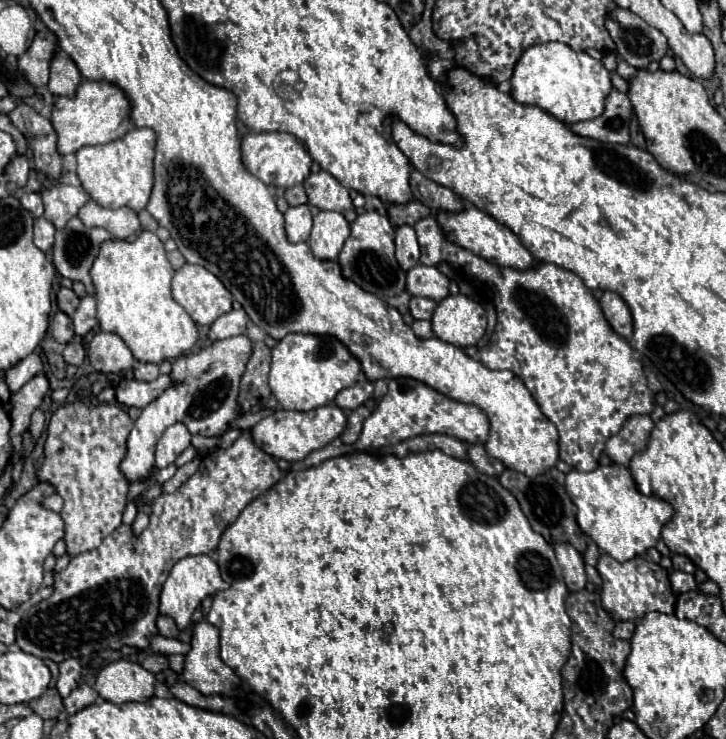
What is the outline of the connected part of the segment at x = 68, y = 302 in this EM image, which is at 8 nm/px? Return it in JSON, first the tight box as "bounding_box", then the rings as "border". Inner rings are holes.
{"bounding_box":[56,287,80,315],"border":[[[60,287],[60,291],[58,291],[58,295],[56,295],[56,301],[58,301],[58,307],[66,313],[66,315],[74,315],[74,311],[76,311],[76,307],[78,307],[78,303],[80,303],[80,299],[76,297],[76,293],[72,291],[72,289],[66,289],[66,287]]]}

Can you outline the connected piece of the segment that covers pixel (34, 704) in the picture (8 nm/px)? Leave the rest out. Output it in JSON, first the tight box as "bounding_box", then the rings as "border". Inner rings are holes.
{"bounding_box":[30,689,64,719],"border":[[[48,689],[42,697],[30,701],[30,707],[34,709],[36,715],[40,715],[42,719],[56,719],[64,707],[62,707],[62,697],[56,689]]]}

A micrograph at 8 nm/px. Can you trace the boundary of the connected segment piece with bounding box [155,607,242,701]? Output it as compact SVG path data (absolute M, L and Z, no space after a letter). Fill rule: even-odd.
M200 607L194 611L192 615L192 641L190 641L190 651L186 655L186 667L184 673L178 675L171 671L160 672L155 675L156 680L167 684L169 687L177 681L186 681L188 685L194 685L200 693L226 693L226 697L234 697L238 701L238 693L234 693L234 685L238 685L238 689L242 687L238 675L220 659L220 649L218 649L218 629L208 623L200 611Z

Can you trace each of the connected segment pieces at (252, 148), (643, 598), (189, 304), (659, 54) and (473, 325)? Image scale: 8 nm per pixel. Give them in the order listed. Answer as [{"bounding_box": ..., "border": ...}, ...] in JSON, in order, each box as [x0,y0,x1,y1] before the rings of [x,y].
[{"bounding_box":[240,133,312,187],"border":[[[248,133],[240,141],[244,167],[270,187],[294,187],[310,175],[312,157],[304,143],[290,133]]]},{"bounding_box":[596,555,676,621],"border":[[[602,555],[596,565],[602,577],[602,607],[614,617],[614,621],[638,621],[646,613],[674,613],[676,595],[670,589],[666,571],[644,557],[634,557],[630,561],[614,561],[610,555]]]},{"bounding_box":[172,263,232,325],"border":[[[186,263],[172,279],[172,297],[198,325],[212,325],[232,309],[232,293],[202,265]]]},{"bounding_box":[606,7,668,69],"border":[[[620,7],[608,11],[606,29],[616,43],[620,59],[636,69],[644,69],[652,61],[660,61],[668,51],[666,37],[632,11]]]},{"bounding_box":[432,295,486,347],"border":[[[448,295],[432,315],[432,331],[438,339],[456,347],[476,345],[486,333],[484,309],[466,295]]]}]

